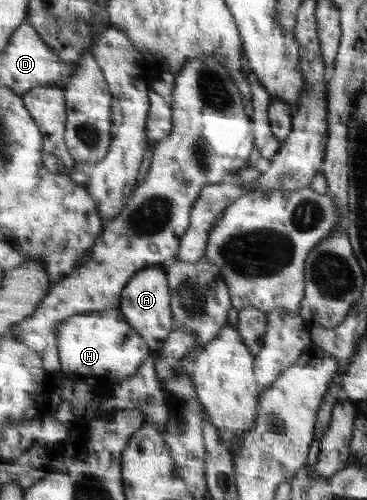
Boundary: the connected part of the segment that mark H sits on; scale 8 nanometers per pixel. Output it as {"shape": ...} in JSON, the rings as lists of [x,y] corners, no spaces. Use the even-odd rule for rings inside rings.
{"shape":[[[119,307],[92,313],[74,314],[61,323],[57,330],[62,377],[86,384],[105,384],[110,390],[116,384],[135,376],[144,360],[152,356],[148,343],[124,318]]]}

